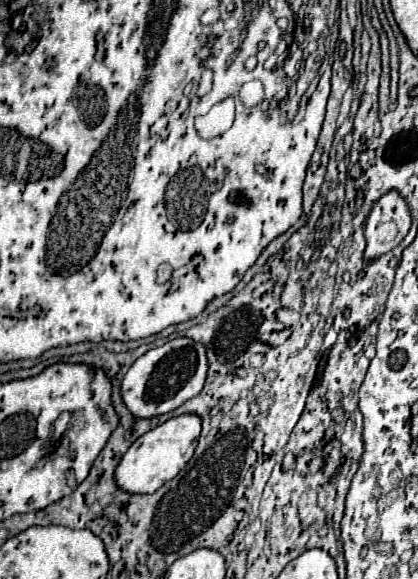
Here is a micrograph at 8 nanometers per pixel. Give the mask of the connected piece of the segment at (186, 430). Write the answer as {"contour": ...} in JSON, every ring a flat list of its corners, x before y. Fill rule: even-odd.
{"contour":[[182,414,146,432,128,448,128,452,122,456,114,472,114,480,118,488,122,488,128,494,156,492,164,482,172,480,188,464,188,460,196,450,198,436,200,436,200,416,196,414]]}

